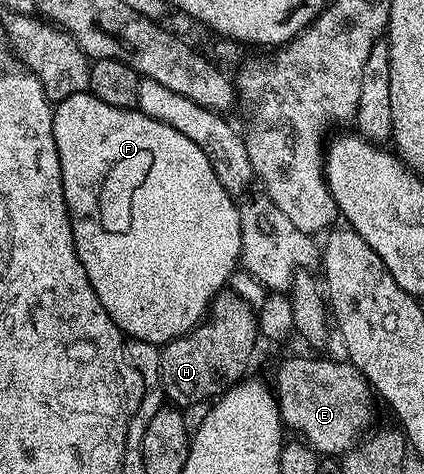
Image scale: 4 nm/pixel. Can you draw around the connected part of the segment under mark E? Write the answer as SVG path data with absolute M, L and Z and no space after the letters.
M286 359L274 371L272 390L278 400L283 428L299 431L301 442L319 456L341 456L359 442L371 426L375 396L369 381L349 361Z

